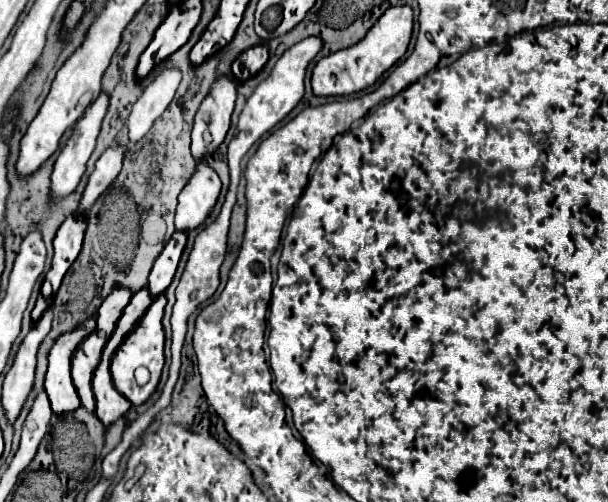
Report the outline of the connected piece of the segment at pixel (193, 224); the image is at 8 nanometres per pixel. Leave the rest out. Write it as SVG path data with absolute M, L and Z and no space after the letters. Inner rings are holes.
M198 162L196 174L184 186L178 196L176 208L176 230L190 232L206 222L210 212L214 210L220 194L220 178L206 164Z

